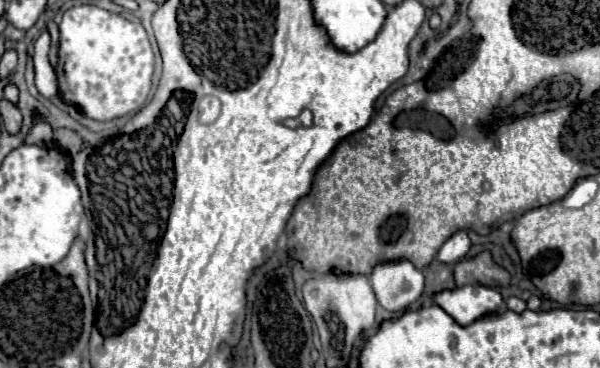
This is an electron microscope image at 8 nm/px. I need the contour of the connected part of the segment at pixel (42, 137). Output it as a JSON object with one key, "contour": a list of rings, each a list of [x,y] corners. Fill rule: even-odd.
{"contour":[[[35,115],[33,127],[31,127],[31,131],[27,133],[25,143],[29,143],[29,145],[41,145],[41,143],[49,143],[51,137],[53,137],[53,129],[51,129],[51,125],[49,125],[43,117]]]}

